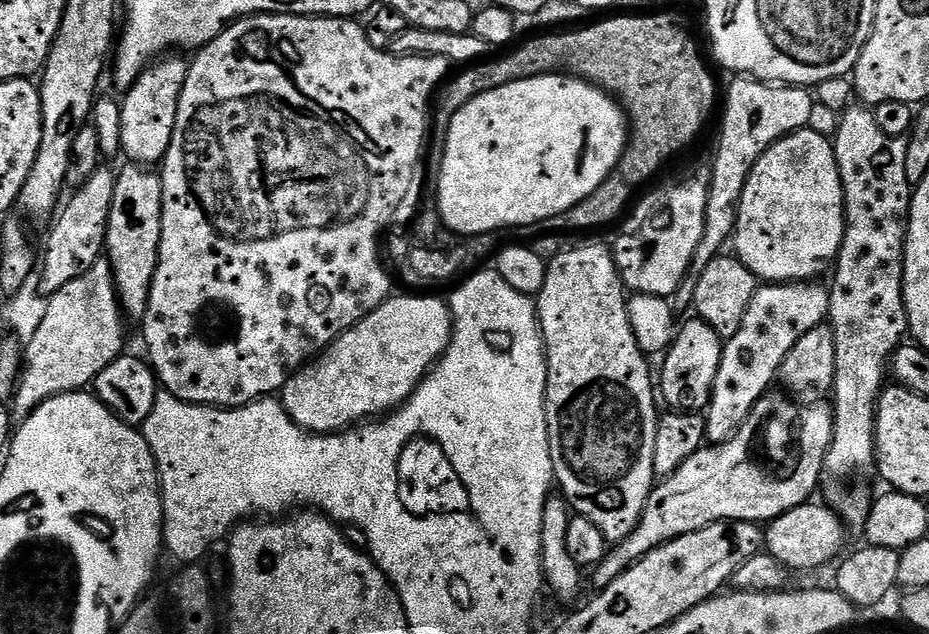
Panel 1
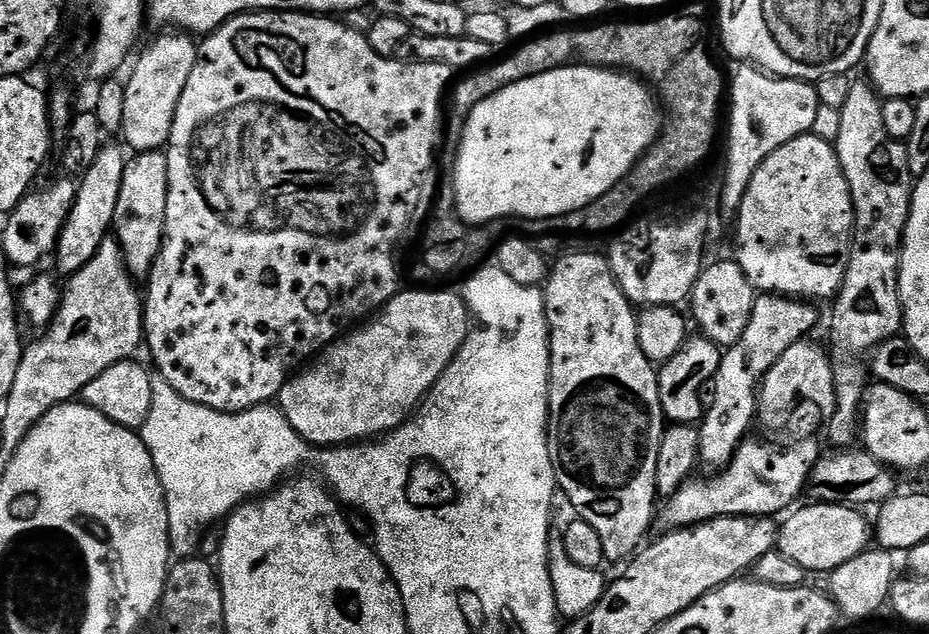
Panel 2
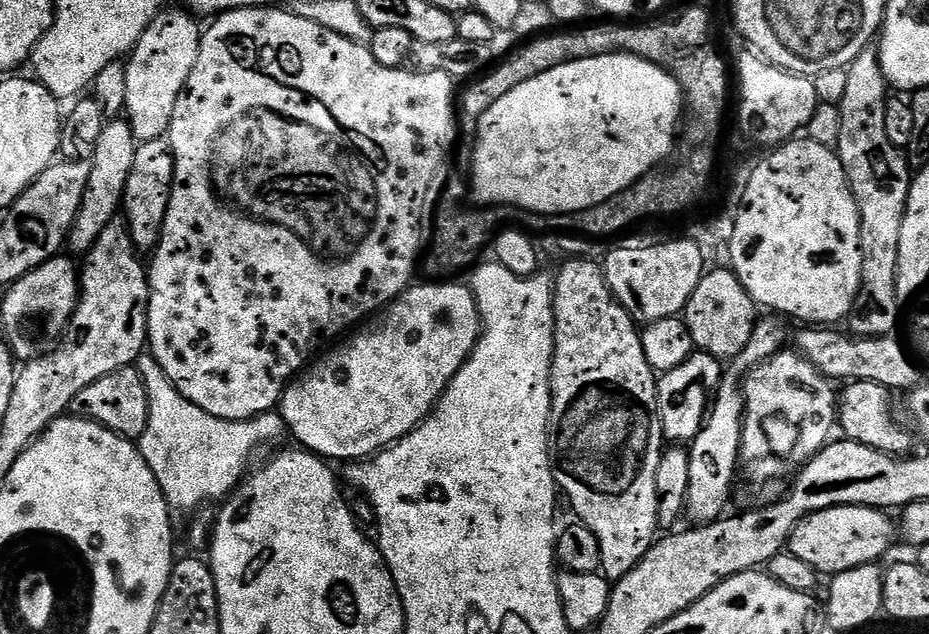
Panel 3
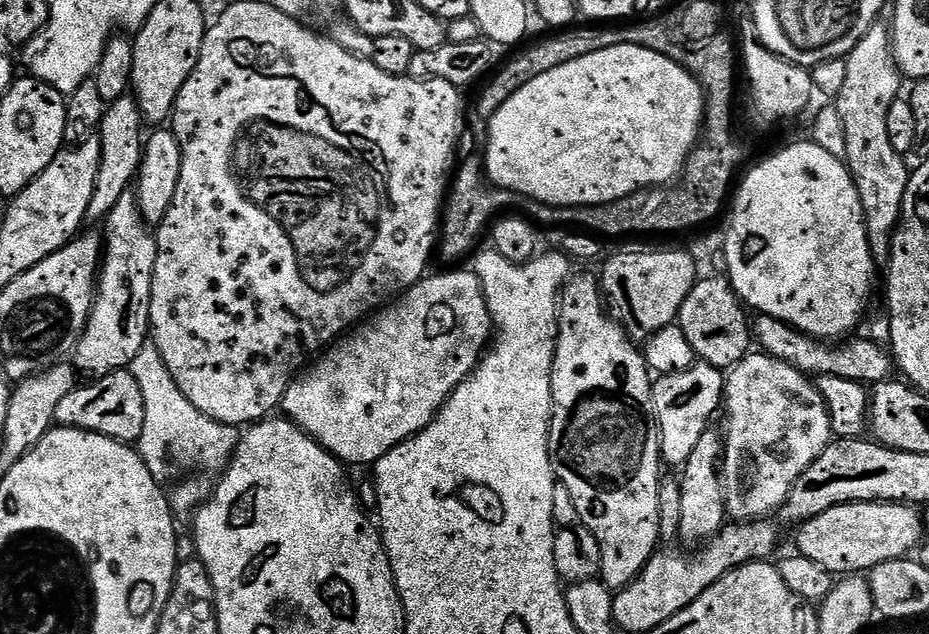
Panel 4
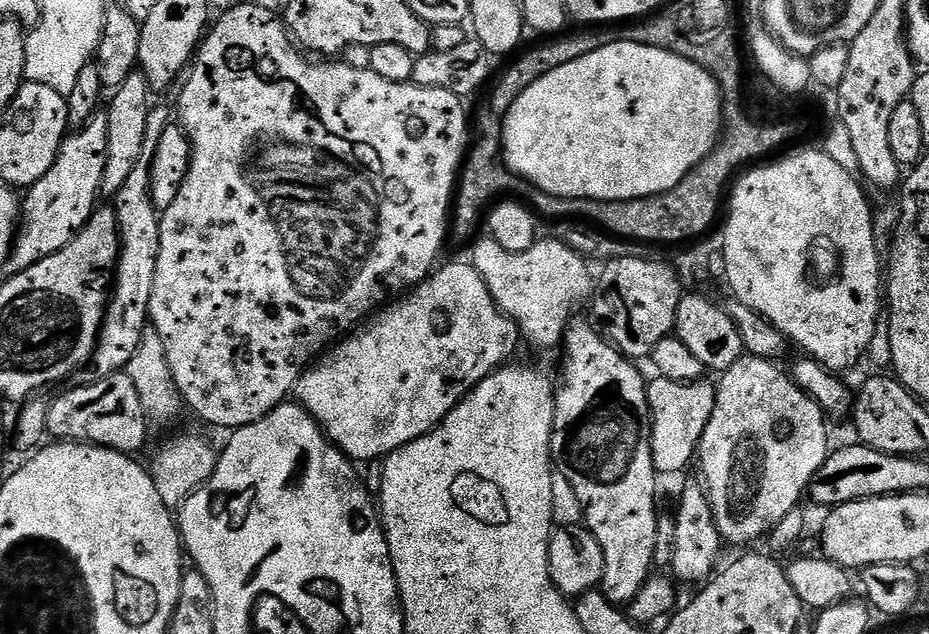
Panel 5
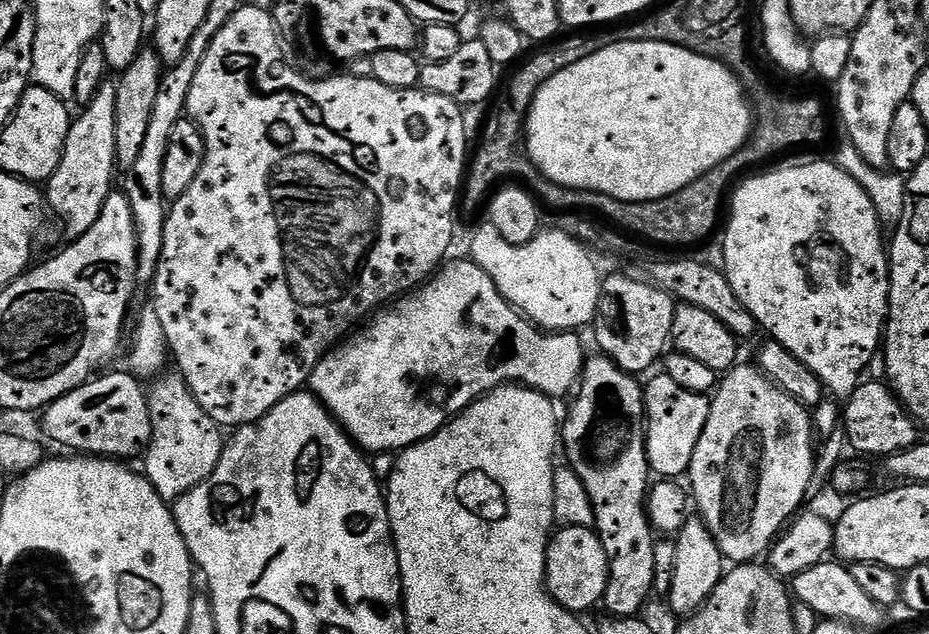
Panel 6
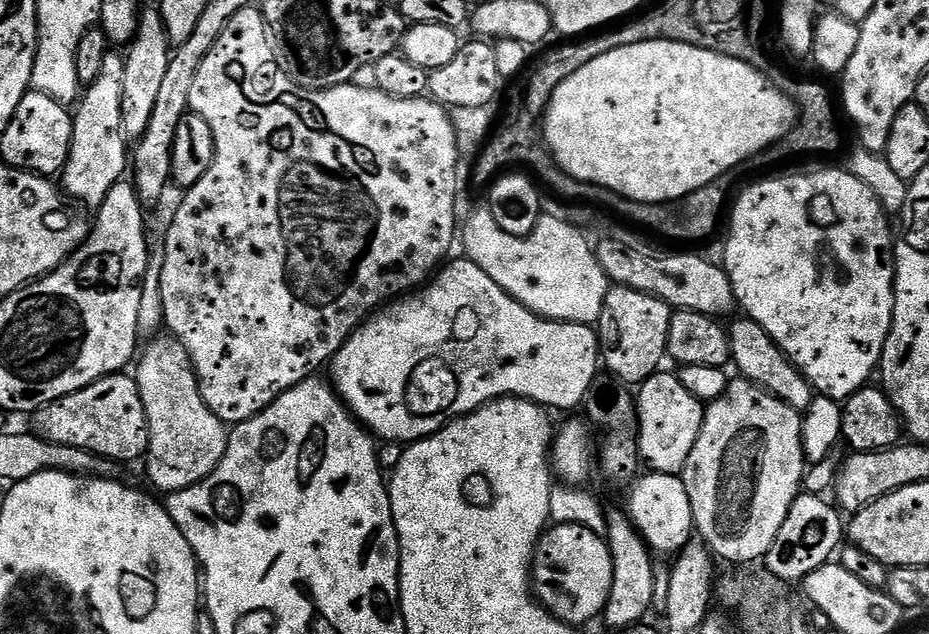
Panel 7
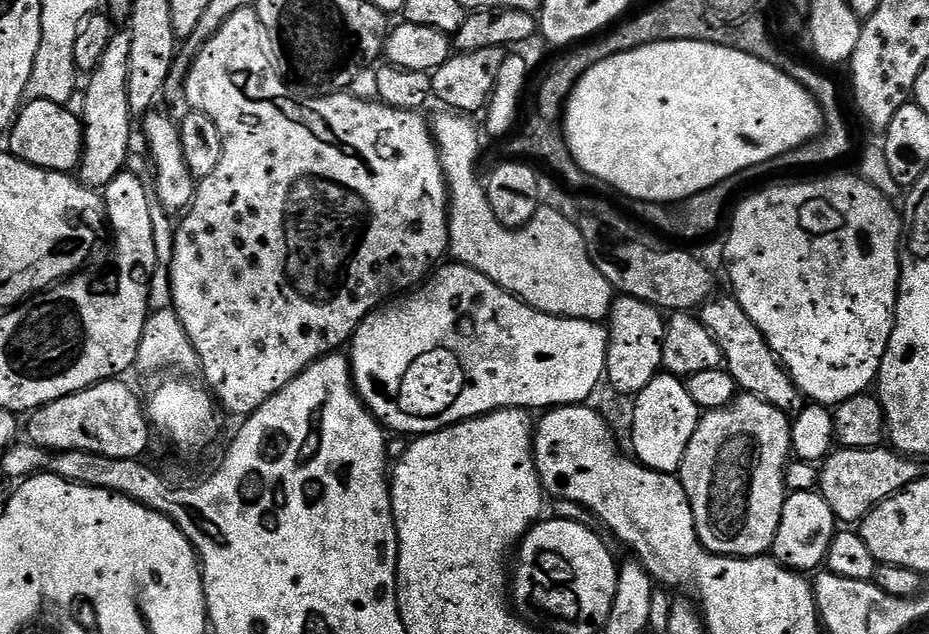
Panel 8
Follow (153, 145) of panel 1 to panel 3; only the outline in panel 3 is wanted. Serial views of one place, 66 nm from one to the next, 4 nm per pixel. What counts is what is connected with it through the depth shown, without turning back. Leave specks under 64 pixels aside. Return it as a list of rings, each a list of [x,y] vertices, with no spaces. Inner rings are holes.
[[[176,8],[157,12],[127,57],[124,112],[137,141],[162,140],[168,135],[178,94],[182,94],[194,62],[198,62],[202,28],[196,25],[196,20],[195,15]]]

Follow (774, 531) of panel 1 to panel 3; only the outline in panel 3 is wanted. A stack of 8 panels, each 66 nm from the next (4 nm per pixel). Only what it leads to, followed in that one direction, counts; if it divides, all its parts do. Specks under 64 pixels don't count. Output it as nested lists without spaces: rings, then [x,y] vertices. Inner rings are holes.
[[[847,504],[841,508],[827,508],[821,512],[810,514],[802,518],[796,524],[792,536],[788,539],[787,551],[794,554],[794,558],[802,558],[806,566],[810,566],[817,574],[826,574],[825,577],[831,578],[839,572],[854,570],[863,564],[875,564],[888,552],[888,547],[892,544],[892,535],[895,537],[898,532],[897,525],[894,523],[887,511],[878,508],[859,508],[853,504]]]

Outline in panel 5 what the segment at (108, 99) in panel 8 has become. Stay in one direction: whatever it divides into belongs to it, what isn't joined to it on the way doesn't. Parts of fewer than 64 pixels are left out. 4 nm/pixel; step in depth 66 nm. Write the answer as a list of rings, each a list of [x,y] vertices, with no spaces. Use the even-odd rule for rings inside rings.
[[[101,110],[90,118],[90,122],[86,122],[86,126],[65,135],[62,146],[54,158],[54,166],[50,166],[44,177],[23,193],[20,223],[16,230],[16,238],[12,242],[12,252],[8,255],[8,261],[2,266],[5,277],[17,276],[22,270],[42,262],[42,258],[62,250],[87,226],[92,213],[98,207],[96,199],[101,199],[102,196],[100,187],[102,174],[106,170],[107,122],[107,111]]]

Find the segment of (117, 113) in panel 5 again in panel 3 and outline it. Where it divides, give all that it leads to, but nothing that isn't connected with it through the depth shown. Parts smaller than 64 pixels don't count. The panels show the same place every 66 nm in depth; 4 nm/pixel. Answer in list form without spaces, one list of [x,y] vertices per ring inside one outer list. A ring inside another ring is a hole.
[[[112,118],[102,126],[102,134],[98,134],[98,146],[94,146],[90,157],[90,178],[86,181],[86,194],[74,218],[74,226],[68,232],[66,248],[69,253],[87,254],[94,246],[98,234],[106,230],[110,221],[117,219],[122,208],[126,178],[130,176],[130,165],[134,162],[137,143],[134,130],[128,125],[127,119]]]

